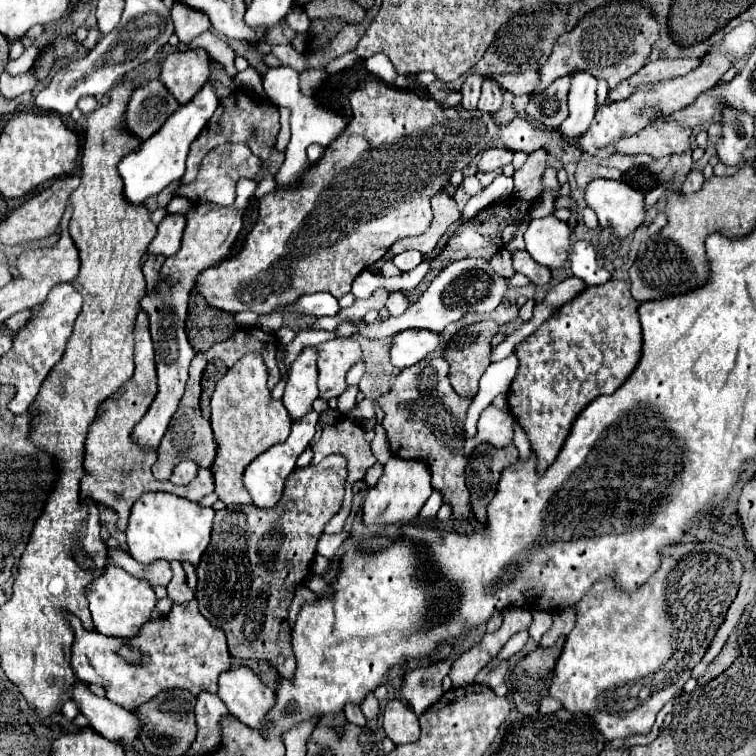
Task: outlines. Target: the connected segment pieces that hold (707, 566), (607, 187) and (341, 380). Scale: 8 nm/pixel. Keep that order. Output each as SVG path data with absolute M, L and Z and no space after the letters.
M682 541L664 547L660 553L662 563L658 571L632 593L620 591L610 579L600 579L590 587L588 595L584 595L576 607L576 625L570 631L554 669L550 695L562 701L570 713L592 715L608 741L650 731L658 711L680 693L682 685L690 679L692 665L704 657L738 593L742 563L734 549L714 541Z
M594 179L584 191L584 199L596 211L600 227L612 229L616 241L626 239L646 219L644 195L622 181Z
M354 337L332 339L316 347L318 359L318 391L322 399L338 397L346 389L346 373L362 359L362 347Z

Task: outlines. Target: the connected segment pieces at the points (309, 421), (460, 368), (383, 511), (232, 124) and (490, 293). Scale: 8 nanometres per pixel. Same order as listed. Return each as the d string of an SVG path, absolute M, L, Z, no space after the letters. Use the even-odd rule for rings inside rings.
M310 411L302 421L296 421L296 425L292 425L290 437L284 443L278 443L278 445L270 447L262 455L258 455L254 459L254 463L250 463L250 467L244 473L244 485L250 491L250 495L254 499L254 505L258 505L258 507L274 507L280 501L282 491L284 491L284 481L294 471L296 459L300 457L300 453L308 447L310 439L314 437L314 427L316 427L319 417L320 413Z
M496 321L474 323L456 333L444 351L444 359L450 363L450 383L462 397L474 397L478 381L490 365L490 343L498 333Z
M396 457L388 459L378 485L368 491L366 501L364 501L364 517L362 519L364 519L364 525L370 529L372 537L382 535L380 527L388 527L394 523L408 523L414 517L418 517L422 505L432 495L428 469L424 469L422 465L424 463L404 461L404 459L396 459Z
M236 89L232 95L222 97L218 101L218 109L210 119L210 125L206 125L206 129L202 131L202 135L192 143L190 147L190 155L188 155L188 167L186 167L186 175L182 179L182 183L190 183L196 177L196 169L200 165L200 161L204 159L204 155L222 143L246 143L252 153L256 157L260 157L262 161L266 161L274 149L274 139L280 131L280 121L278 121L278 109L276 105L272 105L270 99L252 99L250 93ZM256 127L258 135L252 133L250 129Z
M462 259L450 263L446 269L438 273L438 277L430 283L424 295L410 305L400 317L390 317L388 321L374 321L372 325L364 321L356 321L360 331L368 339L386 339L404 329L432 329L442 331L446 325L462 319L466 313L490 313L494 311L508 291L508 279L496 273L486 259Z

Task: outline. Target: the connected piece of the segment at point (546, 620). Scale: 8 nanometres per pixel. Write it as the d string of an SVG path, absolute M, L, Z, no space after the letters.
M530 611L532 613L532 627L528 629L530 631L530 637L534 637L536 641L550 629L552 625L552 613L550 611Z

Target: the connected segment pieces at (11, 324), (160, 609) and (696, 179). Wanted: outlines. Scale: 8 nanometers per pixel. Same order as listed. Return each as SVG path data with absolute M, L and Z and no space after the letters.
M26 309L8 318L4 324L8 329L18 331L18 329L23 327L29 321L31 314L32 309Z
M170 597L158 599L158 603L156 603L156 609L154 609L154 613L152 613L152 619L166 617L166 615L170 613L170 609L172 609L172 601L170 601Z
M692 169L692 171L686 175L686 179L684 179L684 185L682 185L682 195L696 193L696 191L702 187L702 183L704 183L704 175L702 175L702 171Z

